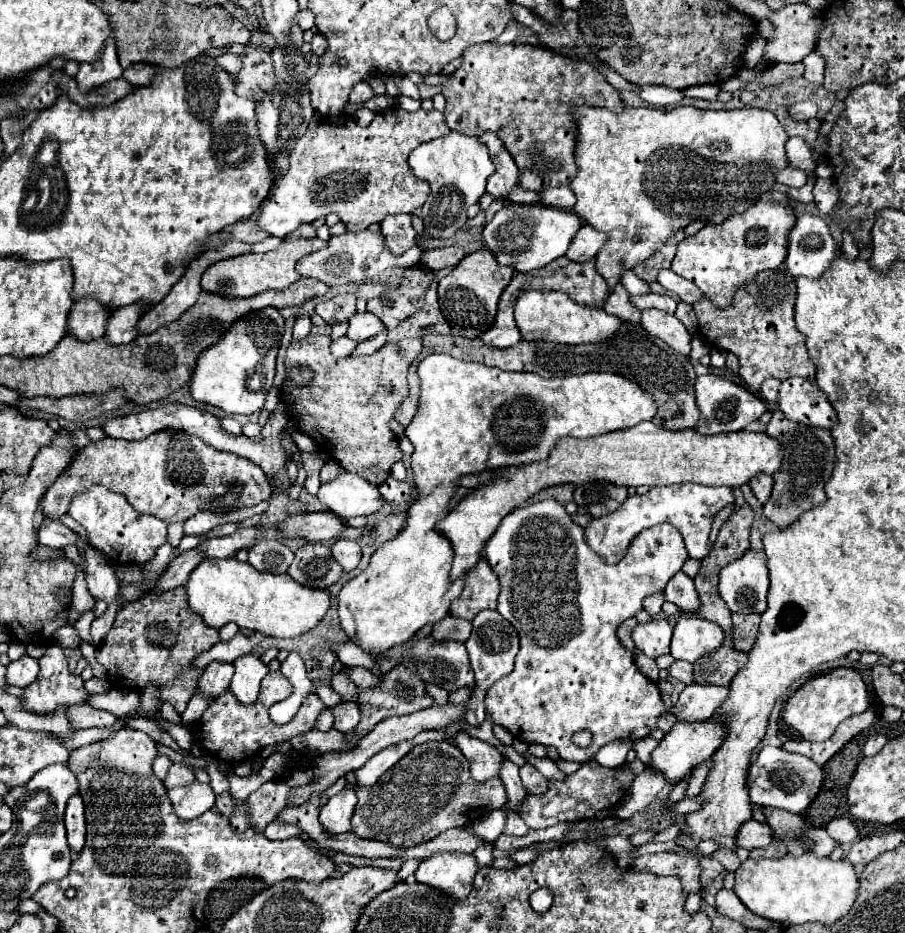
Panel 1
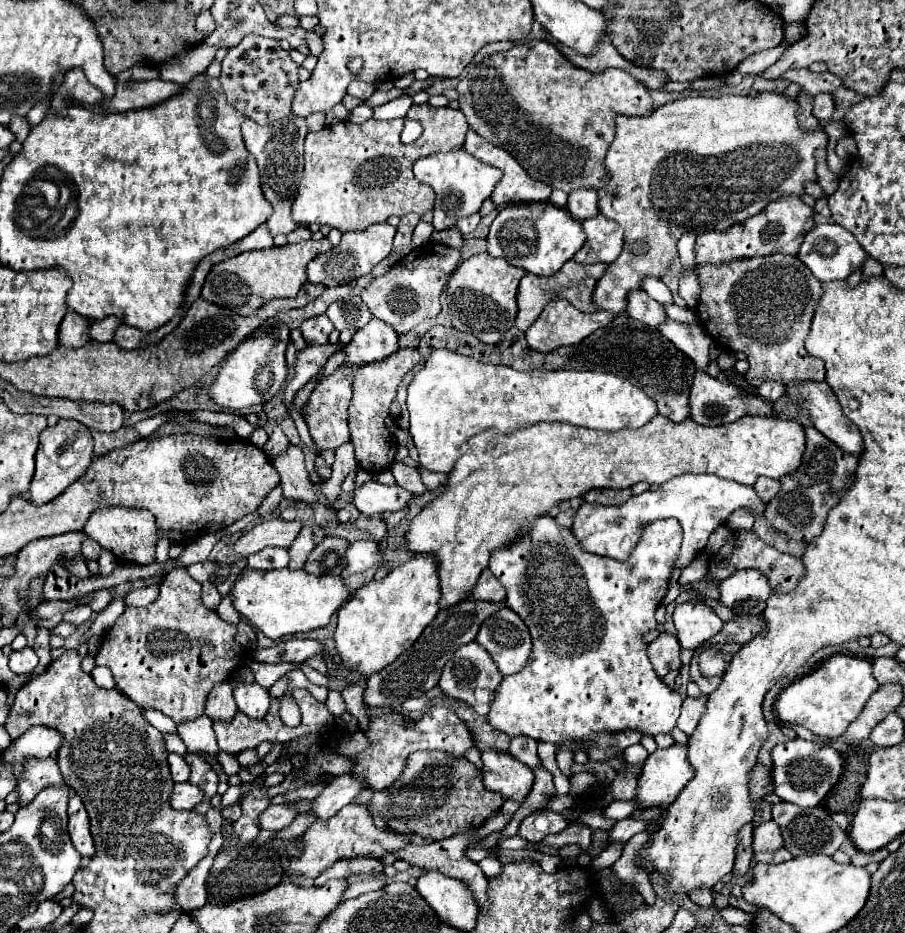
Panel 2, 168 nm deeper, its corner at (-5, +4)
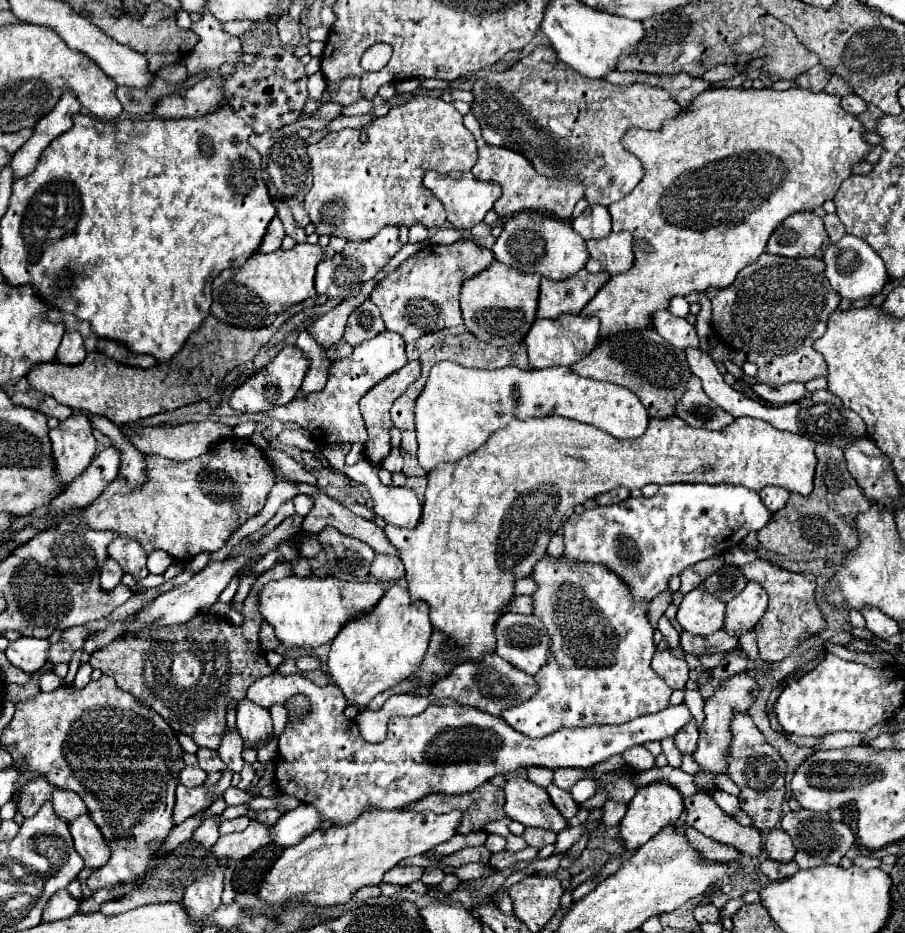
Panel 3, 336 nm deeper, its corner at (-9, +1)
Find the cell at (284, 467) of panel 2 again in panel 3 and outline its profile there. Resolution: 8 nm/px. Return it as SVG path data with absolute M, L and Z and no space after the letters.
M317 487L317 491L311 495L313 507L309 515L303 519L303 529L311 533L319 533L325 527L335 527L343 535L355 537L367 543L375 553L395 553L393 545L387 541L383 529L373 521L353 515L347 507L343 507L339 501L331 499L323 489Z

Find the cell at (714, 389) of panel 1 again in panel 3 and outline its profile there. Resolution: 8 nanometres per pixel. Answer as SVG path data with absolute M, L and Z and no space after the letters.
M695 375L689 379L687 391L677 405L677 417L699 429L723 429L733 421L727 411L719 409L719 405L707 397L699 377Z

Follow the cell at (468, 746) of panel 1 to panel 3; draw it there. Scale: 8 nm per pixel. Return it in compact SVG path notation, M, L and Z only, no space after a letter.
M523 777L513 779L515 783L505 783L503 787L507 817L523 823L525 827L543 827L553 829L555 833L567 827L567 821L551 805L543 787L537 787L535 783Z

